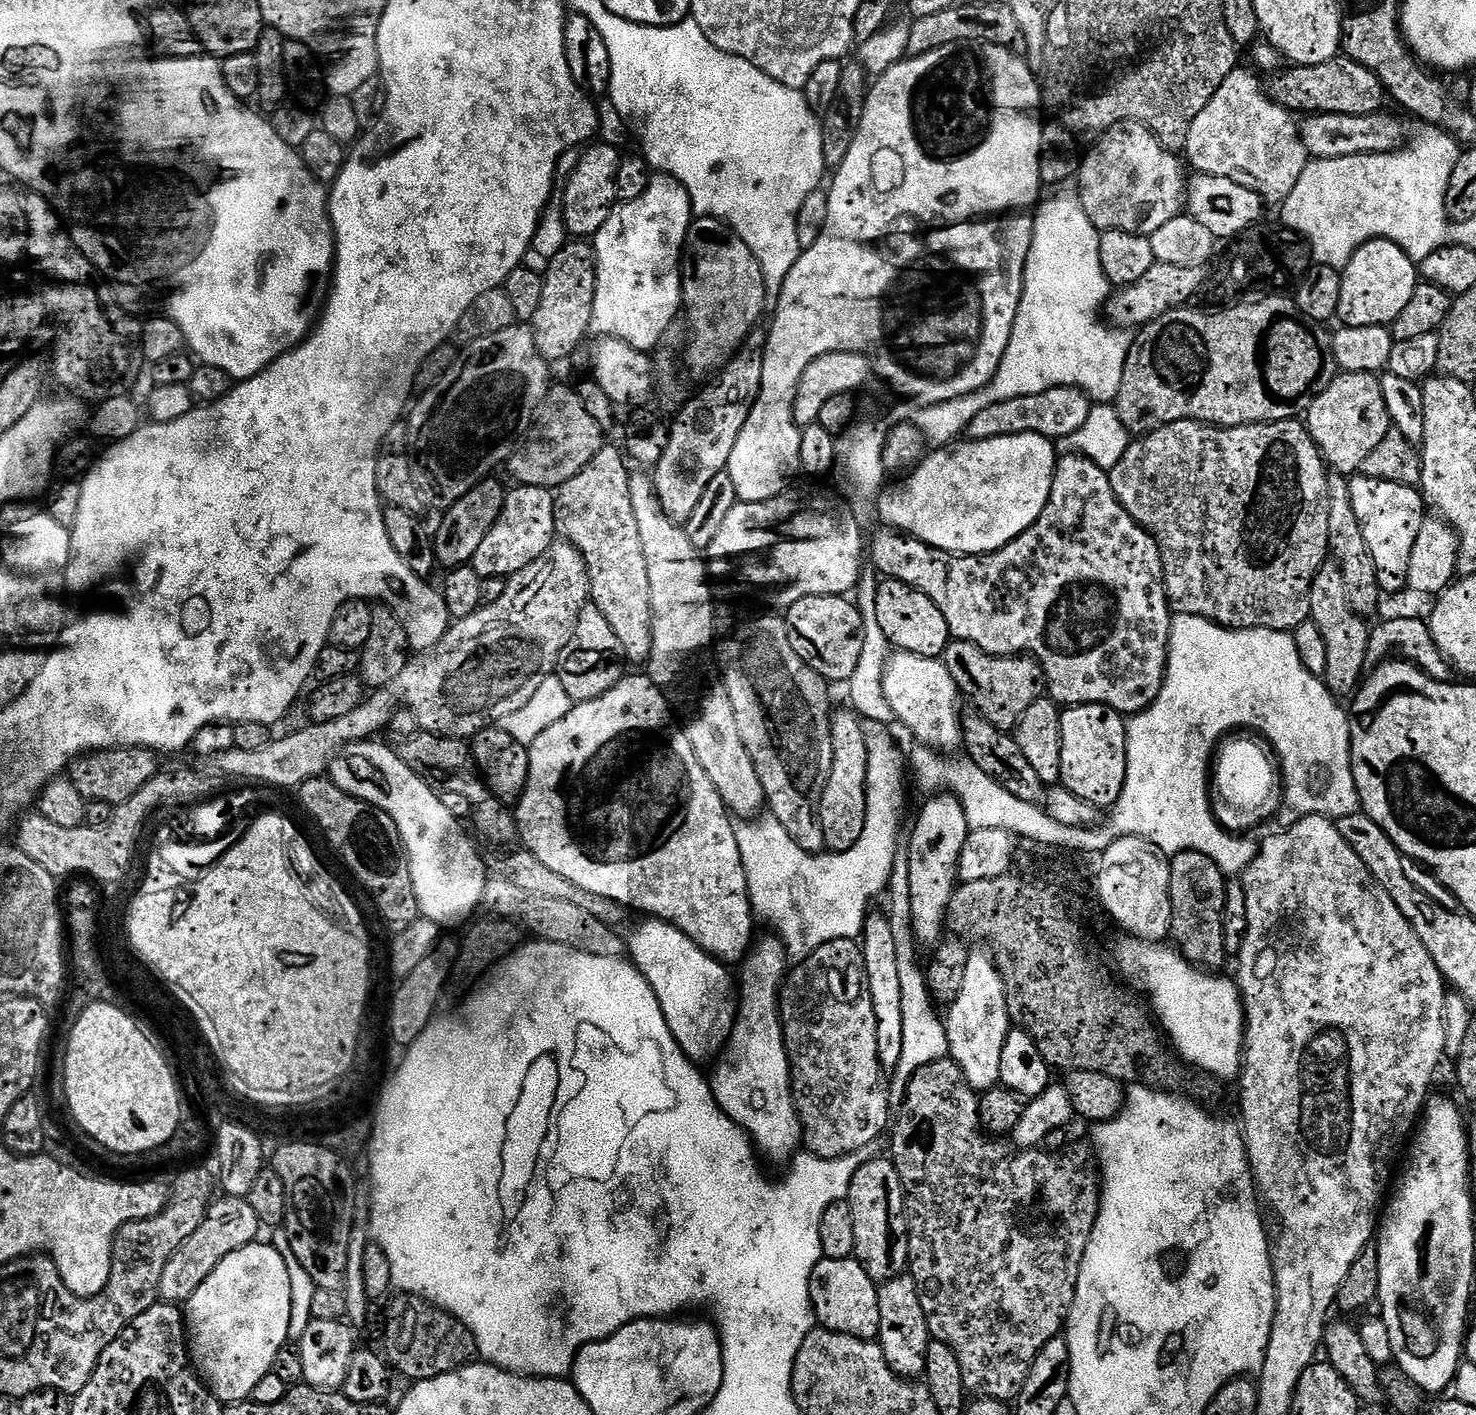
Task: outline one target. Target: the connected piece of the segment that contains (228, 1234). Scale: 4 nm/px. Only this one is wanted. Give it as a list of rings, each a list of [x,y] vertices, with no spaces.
[[[227,1194],[221,1197],[221,1200],[220,1197],[213,1199],[198,1230],[194,1230],[194,1234],[186,1238],[184,1245],[170,1258],[160,1279],[160,1294],[165,1301],[187,1302],[194,1290],[198,1290],[202,1282],[212,1276],[222,1258],[234,1254],[234,1250],[242,1250],[247,1244],[257,1243],[259,1236],[256,1235],[262,1231],[262,1225],[248,1199]]]

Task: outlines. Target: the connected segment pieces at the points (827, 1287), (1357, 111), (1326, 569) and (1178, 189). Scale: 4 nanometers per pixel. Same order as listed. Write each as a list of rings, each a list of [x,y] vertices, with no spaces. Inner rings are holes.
[[[830,1256],[817,1262],[810,1278],[810,1298],[816,1324],[829,1328],[831,1332],[850,1334],[863,1340],[876,1340],[880,1335],[878,1285],[870,1278],[870,1274],[866,1274],[866,1270],[862,1270],[855,1258],[839,1260],[836,1256]]]
[[[1338,54],[1325,64],[1294,66],[1284,76],[1284,81],[1274,91],[1277,104],[1293,114],[1350,114],[1351,116],[1374,116],[1381,111],[1386,101],[1384,84],[1369,68]]]
[[[1335,559],[1325,560],[1324,565],[1318,570],[1308,601],[1312,611],[1310,618],[1318,626],[1318,630],[1322,630],[1322,639],[1326,642],[1326,670],[1322,679],[1333,696],[1351,697],[1360,688],[1362,677],[1365,675],[1364,663],[1368,660],[1369,621],[1359,616],[1350,606],[1346,594],[1346,582]]]
[[[1123,120],[1097,140],[1100,141],[1089,152],[1087,149],[1081,159],[1078,173],[1082,210],[1086,210],[1086,218],[1090,218],[1097,230],[1126,230],[1130,234],[1151,237],[1166,222],[1181,215],[1186,200],[1185,165],[1177,153],[1162,146],[1147,124]]]

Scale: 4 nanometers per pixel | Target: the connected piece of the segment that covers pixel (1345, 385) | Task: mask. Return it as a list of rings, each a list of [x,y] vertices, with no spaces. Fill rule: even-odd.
[[[1341,371],[1334,382],[1330,382],[1330,387],[1309,403],[1306,427],[1320,449],[1325,465],[1332,472],[1341,472],[1347,477],[1359,473],[1362,462],[1366,462],[1374,446],[1378,446],[1378,442],[1382,442],[1382,438],[1386,438],[1388,431],[1394,427],[1380,376],[1375,372]]]

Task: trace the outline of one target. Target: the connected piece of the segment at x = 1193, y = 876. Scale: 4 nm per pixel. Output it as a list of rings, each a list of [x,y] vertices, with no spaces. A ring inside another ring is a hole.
[[[1179,852],[1171,857],[1170,902],[1172,903],[1171,939],[1176,939],[1175,947],[1184,959],[1201,970],[1220,970],[1224,964],[1224,908],[1220,894],[1228,888],[1224,871],[1206,854]]]

